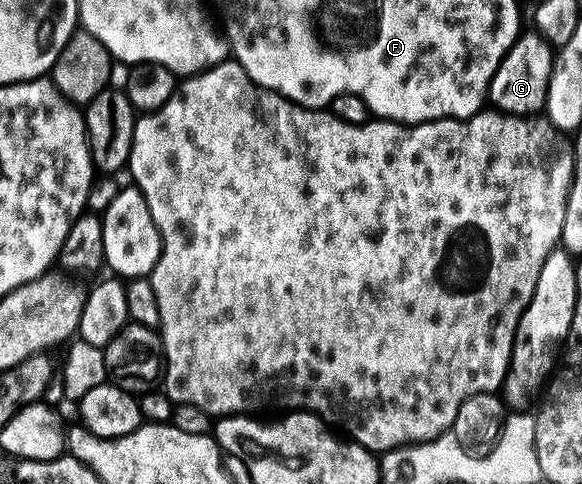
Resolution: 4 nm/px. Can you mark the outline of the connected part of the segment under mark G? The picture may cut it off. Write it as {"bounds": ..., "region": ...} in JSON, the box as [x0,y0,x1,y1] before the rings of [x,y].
{"bounds":[488,30,554,116],"region":[[[526,30],[517,36],[515,45],[511,45],[503,57],[489,86],[488,102],[507,115],[536,116],[544,112],[549,84],[553,81],[554,64],[554,48],[536,30]]]}

